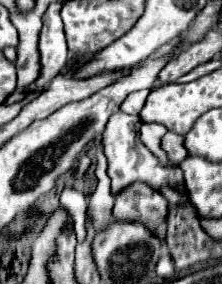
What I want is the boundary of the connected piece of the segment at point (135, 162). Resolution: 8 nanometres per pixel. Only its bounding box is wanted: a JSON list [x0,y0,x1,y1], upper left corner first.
[102,111,182,195]

